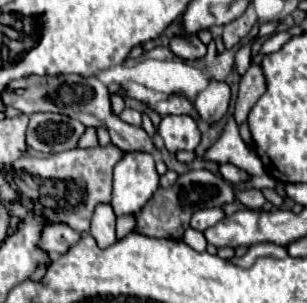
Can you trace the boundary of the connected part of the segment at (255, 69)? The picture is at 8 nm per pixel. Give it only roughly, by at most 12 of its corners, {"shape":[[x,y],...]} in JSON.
{"shape":[[252,65],[240,79],[234,105],[238,125],[266,91],[264,73]]}

